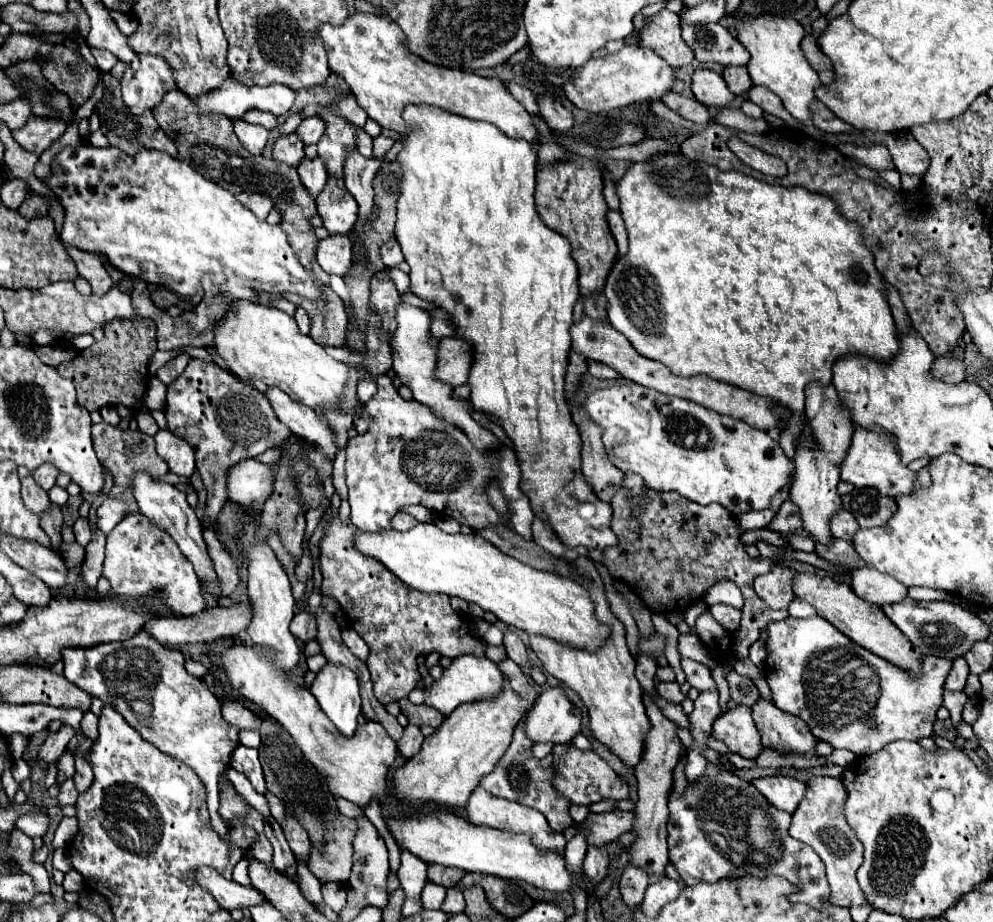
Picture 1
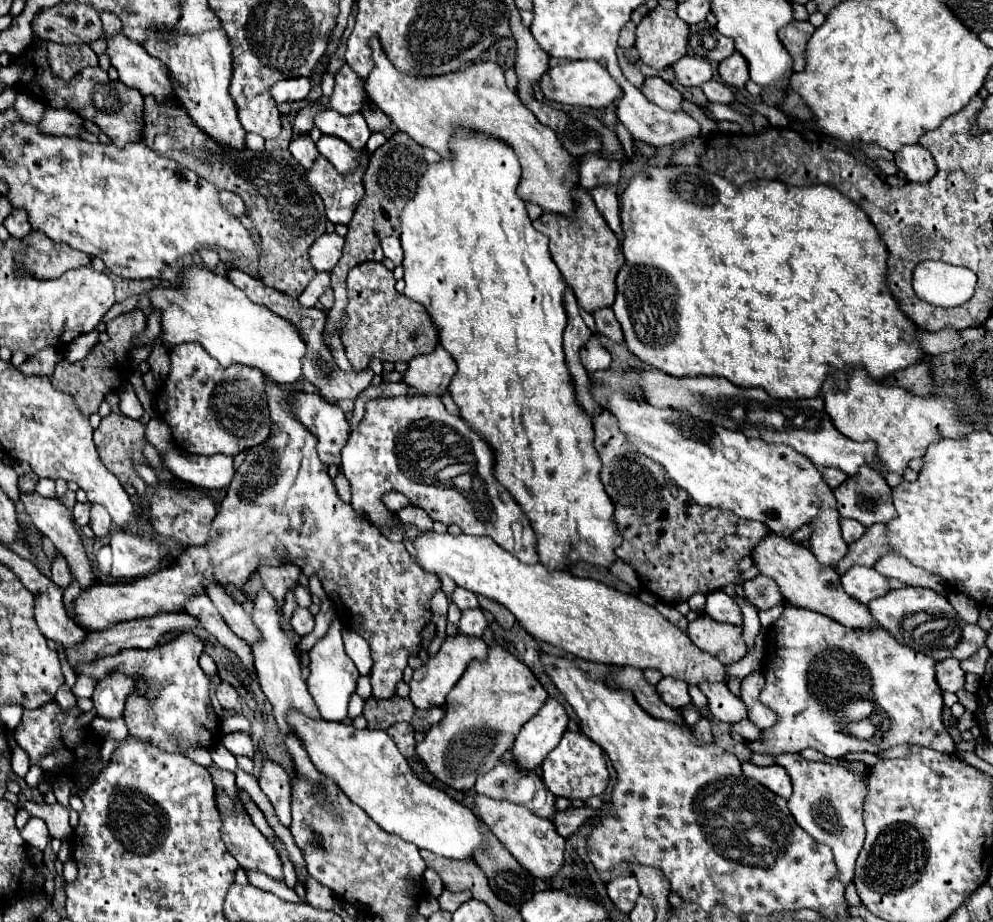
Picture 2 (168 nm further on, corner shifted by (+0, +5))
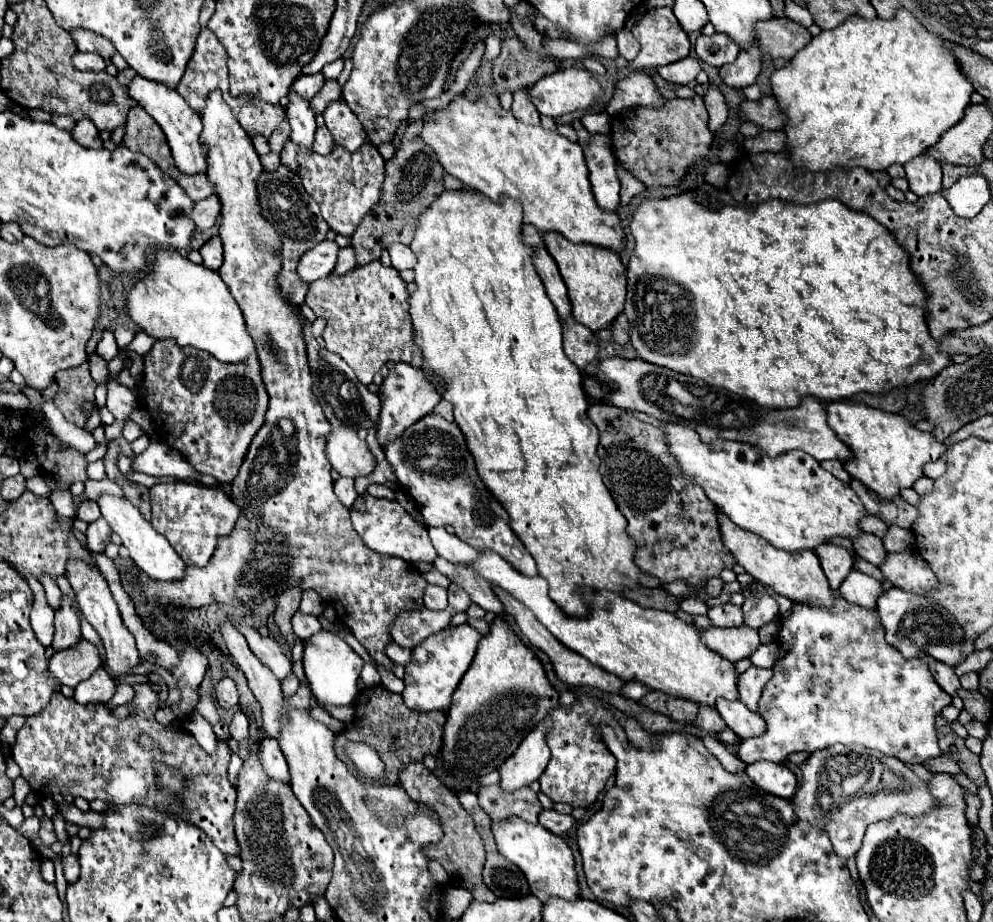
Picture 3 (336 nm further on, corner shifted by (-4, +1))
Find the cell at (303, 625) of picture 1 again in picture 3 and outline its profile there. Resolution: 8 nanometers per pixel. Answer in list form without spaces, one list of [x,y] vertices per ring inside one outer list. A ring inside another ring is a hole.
[[[297,612],[291,620],[293,624],[293,632],[301,638],[301,640],[307,640],[311,638],[313,634],[321,632],[321,624],[317,620],[317,616],[309,616],[309,614],[303,614],[303,612]]]

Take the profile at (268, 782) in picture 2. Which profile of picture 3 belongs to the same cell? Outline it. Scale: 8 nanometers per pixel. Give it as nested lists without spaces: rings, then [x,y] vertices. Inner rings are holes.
[[[265,738],[259,750],[259,762],[265,770],[265,774],[271,780],[279,780],[283,784],[289,784],[289,770],[287,770],[287,762],[283,758],[283,752],[277,744],[275,738]]]

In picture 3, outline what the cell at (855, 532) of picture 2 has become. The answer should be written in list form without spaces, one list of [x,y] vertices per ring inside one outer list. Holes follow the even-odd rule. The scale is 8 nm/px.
[[[859,532],[859,536],[853,538],[853,550],[857,552],[857,556],[865,558],[867,562],[871,562],[875,566],[879,566],[887,556],[881,538],[877,538],[875,534],[869,534],[869,532]]]

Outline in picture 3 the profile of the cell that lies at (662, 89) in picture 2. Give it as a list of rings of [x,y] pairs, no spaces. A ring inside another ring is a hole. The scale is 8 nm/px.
[[[631,74],[625,80],[621,80],[617,84],[613,100],[607,106],[607,112],[617,114],[623,112],[625,108],[635,106],[651,106],[651,108],[665,106],[665,98],[659,94],[653,78],[647,74]]]

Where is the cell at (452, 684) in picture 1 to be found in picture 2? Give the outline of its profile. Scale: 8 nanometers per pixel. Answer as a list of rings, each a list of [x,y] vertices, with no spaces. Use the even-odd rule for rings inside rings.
[[[455,634],[455,636],[447,636],[439,648],[439,652],[435,656],[429,656],[429,660],[417,668],[413,672],[413,678],[409,682],[409,700],[421,708],[421,710],[427,710],[427,708],[433,708],[433,706],[443,706],[445,704],[445,696],[449,694],[449,690],[457,684],[457,680],[463,676],[467,664],[475,658],[483,660],[487,654],[487,644],[477,638],[477,636],[465,636],[465,634]]]

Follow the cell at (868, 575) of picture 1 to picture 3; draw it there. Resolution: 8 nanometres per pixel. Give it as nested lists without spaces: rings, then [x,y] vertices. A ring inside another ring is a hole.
[[[851,570],[851,574],[841,584],[839,594],[851,604],[857,604],[863,608],[875,608],[877,598],[883,594],[883,582],[859,570]]]

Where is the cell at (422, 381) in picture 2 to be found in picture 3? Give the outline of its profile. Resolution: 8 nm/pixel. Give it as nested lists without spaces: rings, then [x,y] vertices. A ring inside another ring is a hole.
[[[395,364],[381,386],[381,416],[377,432],[379,444],[385,444],[385,440],[393,440],[393,436],[401,436],[401,432],[409,428],[413,420],[419,420],[421,416],[429,414],[439,402],[441,388],[429,378],[423,368],[417,368],[413,364]]]

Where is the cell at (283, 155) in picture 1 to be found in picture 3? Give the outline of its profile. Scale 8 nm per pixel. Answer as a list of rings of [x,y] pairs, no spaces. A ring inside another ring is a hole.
[[[327,80],[325,86],[319,90],[319,94],[311,100],[311,110],[315,114],[323,114],[325,108],[339,98],[341,98],[341,86],[337,84],[337,80]]]

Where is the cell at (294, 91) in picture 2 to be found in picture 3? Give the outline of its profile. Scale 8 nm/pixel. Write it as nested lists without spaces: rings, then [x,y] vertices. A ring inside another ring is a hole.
[[[323,74],[299,76],[299,78],[293,82],[291,90],[293,90],[297,96],[301,96],[301,98],[305,98],[305,100],[311,100],[311,98],[313,98],[313,96],[315,96],[315,94],[321,90],[323,82],[325,82]]]

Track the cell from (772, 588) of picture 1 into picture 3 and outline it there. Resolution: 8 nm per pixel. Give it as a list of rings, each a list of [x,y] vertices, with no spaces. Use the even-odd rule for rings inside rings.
[[[757,582],[749,584],[745,588],[743,596],[745,596],[745,604],[741,608],[743,608],[743,614],[745,614],[747,626],[761,628],[763,624],[775,620],[779,606],[777,606],[777,600],[765,590],[763,584],[757,584]]]

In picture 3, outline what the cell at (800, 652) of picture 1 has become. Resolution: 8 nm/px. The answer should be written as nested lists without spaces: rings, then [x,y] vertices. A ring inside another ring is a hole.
[[[837,598],[833,608],[793,604],[791,612],[781,616],[779,642],[785,654],[775,662],[773,678],[759,700],[759,714],[765,718],[767,730],[761,736],[741,740],[737,752],[739,760],[745,764],[759,760],[785,762],[787,756],[795,752],[813,754],[837,742],[877,748],[887,756],[911,764],[921,764],[923,760],[943,754],[939,748],[935,718],[951,704],[951,696],[933,680],[925,660],[905,660],[895,648],[885,644],[885,630],[877,610],[849,604],[843,598]]]

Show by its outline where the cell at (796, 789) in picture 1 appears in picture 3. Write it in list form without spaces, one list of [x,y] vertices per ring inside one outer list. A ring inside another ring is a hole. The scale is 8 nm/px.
[[[755,762],[747,766],[747,776],[765,792],[775,794],[779,798],[791,798],[797,790],[795,774],[783,766],[773,762]]]

